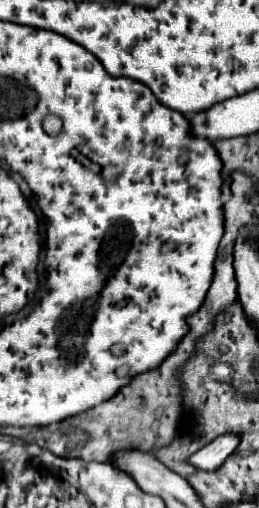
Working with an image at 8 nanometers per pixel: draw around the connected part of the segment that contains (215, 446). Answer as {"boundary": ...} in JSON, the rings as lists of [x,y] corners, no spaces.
{"boundary":[[[233,433],[221,435],[215,441],[211,441],[209,445],[201,447],[197,453],[193,453],[191,457],[187,457],[187,463],[193,465],[199,471],[215,471],[217,467],[221,467],[221,463],[237,449],[239,445],[239,437]]]}

